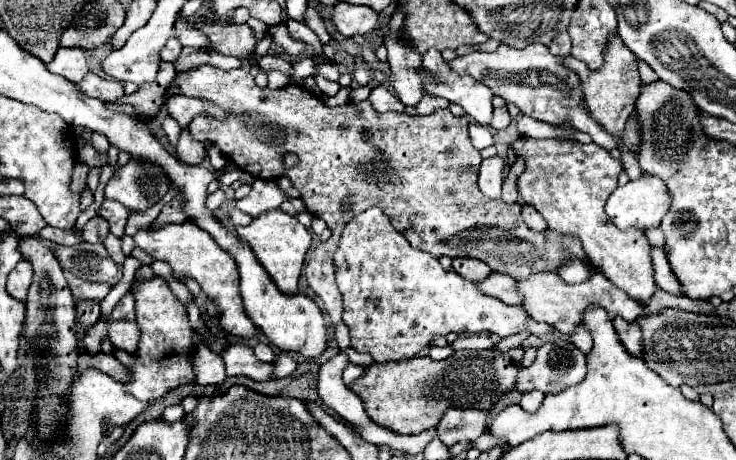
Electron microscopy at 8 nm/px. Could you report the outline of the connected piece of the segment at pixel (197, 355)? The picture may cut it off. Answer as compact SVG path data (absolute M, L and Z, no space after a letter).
M201 343L194 353L193 368L197 384L221 384L227 377L222 357Z

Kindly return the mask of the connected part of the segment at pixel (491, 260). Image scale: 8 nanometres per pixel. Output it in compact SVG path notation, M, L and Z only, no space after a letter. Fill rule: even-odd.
M201 66L177 76L183 78L179 82L181 94L209 98L229 108L229 120L225 122L197 116L189 124L195 140L217 144L227 160L251 176L291 176L289 180L299 190L309 214L323 218L331 228L333 236L307 254L305 276L313 292L323 300L333 326L341 324L343 312L341 292L335 284L333 254L345 224L369 206L379 206L413 248L437 258L479 258L495 272L505 272L515 280L535 272L553 272L565 256L563 248L587 264L577 238L553 230L531 230L521 220L519 204L487 198L479 190L477 174L483 158L469 142L469 120L465 116L453 116L447 108L429 116L409 116L405 112L377 114L367 100L329 108L297 84L279 90L259 88L245 68L223 72L213 66ZM365 128L373 134L371 144L361 138ZM285 152L295 152L301 158L301 164L289 172L283 168ZM343 200L355 204L347 214L339 210Z

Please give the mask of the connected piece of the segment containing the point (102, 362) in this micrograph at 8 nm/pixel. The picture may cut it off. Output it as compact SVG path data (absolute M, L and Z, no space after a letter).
M99 352L99 354L91 357L90 361L89 358L81 356L79 362L81 362L81 366L79 366L79 374L83 374L83 372L89 368L94 368L115 378L115 380L121 380L122 382L128 380L128 369L112 356L112 354Z

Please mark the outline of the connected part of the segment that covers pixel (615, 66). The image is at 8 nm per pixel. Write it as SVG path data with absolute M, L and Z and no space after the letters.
M619 36L609 38L609 46L605 50L605 62L597 72L591 72L587 64L575 60L571 54L565 56L563 64L571 68L581 78L581 90L583 90L583 106L593 116L593 120L603 126L611 136L621 138L625 122L631 116L633 102L637 96L637 90L641 88L639 72L637 72L637 58L629 52L629 48L623 44Z

